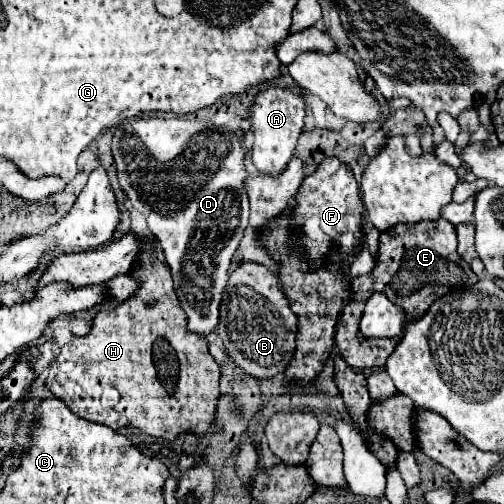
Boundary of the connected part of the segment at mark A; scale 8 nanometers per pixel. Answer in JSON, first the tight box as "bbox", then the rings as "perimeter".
{"bbox":[248,85,306,175],"perimeter":[[[268,85],[256,93],[254,103],[248,107],[248,121],[250,121],[248,133],[254,137],[250,157],[258,171],[268,175],[278,175],[284,171],[284,167],[292,159],[296,141],[302,135],[304,117],[306,117],[306,101],[300,89]]]}

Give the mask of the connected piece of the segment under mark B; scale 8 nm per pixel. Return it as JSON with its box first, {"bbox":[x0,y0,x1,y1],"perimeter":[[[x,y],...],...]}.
{"bbox":[216,263,296,381],"perimeter":[[[234,263],[220,303],[220,323],[216,327],[216,335],[220,337],[236,371],[258,381],[284,373],[296,347],[296,323],[296,315],[290,311],[288,299],[282,293],[276,275],[266,265]]]}

